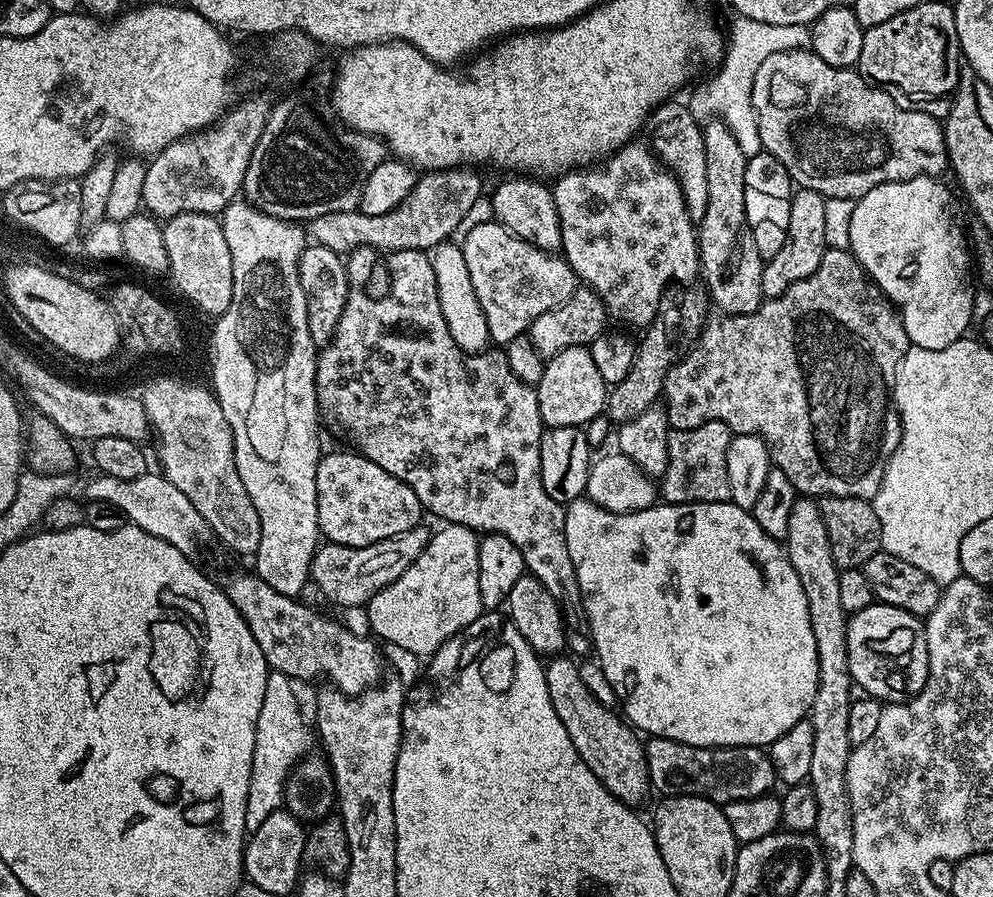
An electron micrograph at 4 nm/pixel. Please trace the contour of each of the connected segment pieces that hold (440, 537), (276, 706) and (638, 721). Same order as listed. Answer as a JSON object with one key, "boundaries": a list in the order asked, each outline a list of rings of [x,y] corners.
{"boundaries":[[[[445,523],[440,527],[444,528],[429,535],[422,554],[418,554],[418,558],[414,558],[414,562],[410,562],[399,578],[390,582],[390,586],[374,594],[374,598],[370,598],[366,605],[368,624],[377,632],[375,635],[381,641],[389,640],[392,648],[410,650],[410,654],[417,658],[431,658],[447,640],[468,628],[470,622],[477,620],[485,611],[482,594],[478,594],[480,536],[461,524]]],[[[269,671],[266,698],[262,698],[262,710],[258,713],[258,726],[254,730],[254,762],[250,770],[250,790],[246,794],[246,829],[249,833],[258,830],[270,814],[281,811],[288,775],[313,751],[314,732],[309,721],[308,724],[304,721],[295,687],[292,677]]],[[[581,498],[564,509],[564,533],[570,562],[574,562],[574,574],[578,574],[578,586],[582,590],[595,659],[602,666],[610,686],[614,686],[618,698],[624,696],[624,684],[628,687],[628,697],[622,700],[622,712],[633,728],[641,733],[648,732],[649,737],[661,736],[674,742],[686,742],[695,748],[759,748],[772,744],[786,734],[794,722],[809,715],[820,683],[818,650],[810,626],[806,590],[802,590],[802,582],[798,582],[798,574],[794,574],[785,545],[770,538],[770,534],[758,526],[749,509],[723,500],[709,504],[657,502],[651,508],[637,512],[611,512],[592,500]]]]}

